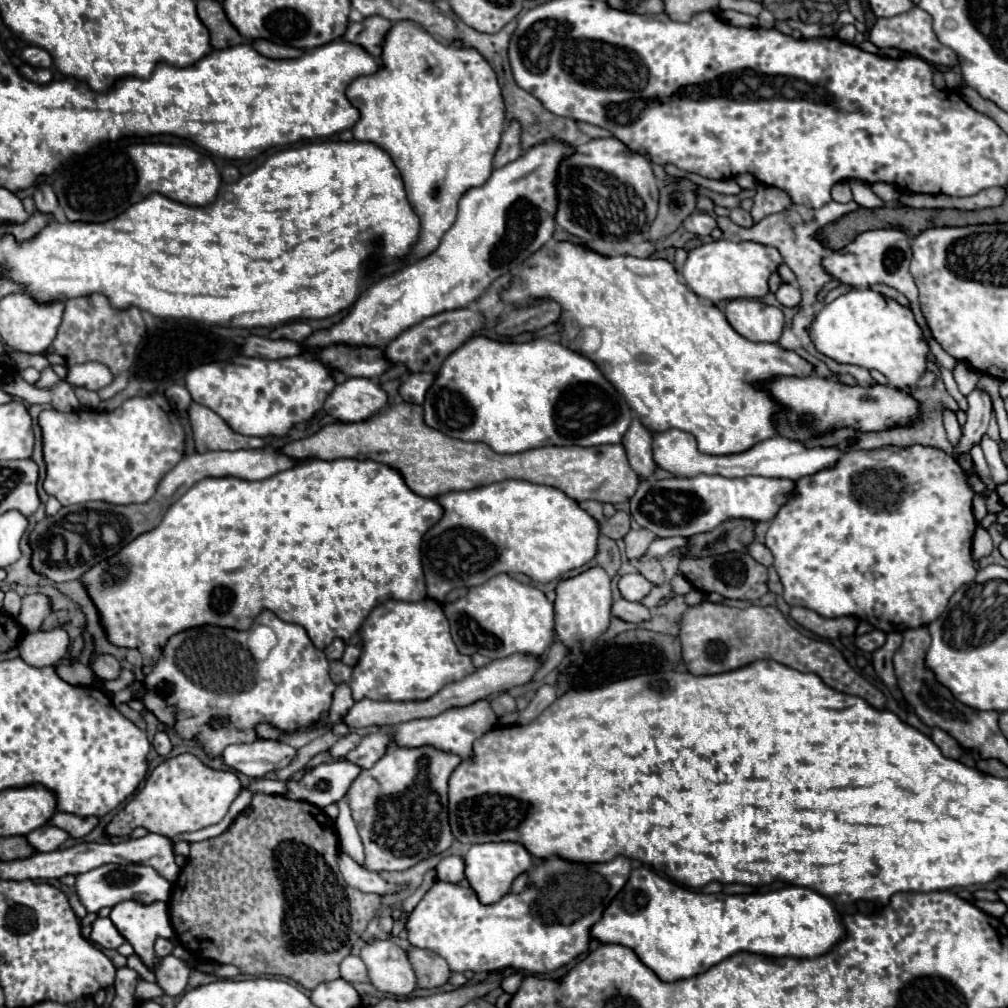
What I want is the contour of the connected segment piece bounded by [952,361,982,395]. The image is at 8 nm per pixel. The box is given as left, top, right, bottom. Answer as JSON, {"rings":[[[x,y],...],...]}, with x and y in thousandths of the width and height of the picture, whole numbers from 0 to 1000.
{"rings":[[[948,358],[948,362],[946,362],[944,370],[946,370],[946,376],[948,376],[948,380],[950,380],[952,390],[956,390],[956,392],[960,392],[960,390],[968,384],[970,376],[974,374],[970,368],[962,366],[956,358]]]}

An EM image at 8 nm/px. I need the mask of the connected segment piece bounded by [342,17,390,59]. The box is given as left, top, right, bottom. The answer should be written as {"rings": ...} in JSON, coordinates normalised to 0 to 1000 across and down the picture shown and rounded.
{"rings":[[[363,17],[357,23],[347,23],[343,33],[341,33],[341,41],[357,45],[361,51],[365,51],[369,57],[377,57],[379,53],[379,41],[381,35],[387,29],[387,21],[379,19],[379,17]]]}

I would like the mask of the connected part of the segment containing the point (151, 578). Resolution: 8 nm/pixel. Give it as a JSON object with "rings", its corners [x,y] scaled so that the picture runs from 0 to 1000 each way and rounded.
{"rings":[[[333,455],[333,457],[306,457],[300,461],[292,461],[290,465],[278,467],[266,475],[260,477],[238,477],[232,473],[220,473],[220,475],[200,475],[196,477],[188,487],[185,487],[163,511],[161,519],[137,531],[131,539],[121,543],[117,551],[93,561],[85,570],[79,572],[79,578],[83,580],[87,592],[97,604],[99,618],[105,626],[105,632],[115,642],[125,644],[137,644],[143,652],[143,660],[151,662],[161,652],[161,642],[165,640],[165,634],[169,630],[175,630],[177,626],[185,626],[188,622],[200,622],[200,620],[214,620],[214,622],[228,622],[234,626],[244,626],[250,622],[252,614],[260,606],[274,608],[280,616],[300,620],[308,632],[308,636],[321,644],[325,642],[333,632],[345,636],[361,618],[365,608],[371,604],[371,600],[377,600],[385,594],[395,596],[417,596],[423,592],[423,580],[421,580],[421,568],[419,568],[419,557],[417,557],[417,539],[419,531],[438,513],[438,503],[433,495],[423,495],[413,489],[409,489],[399,471],[385,463],[377,461],[373,457],[355,457],[355,455]]]}

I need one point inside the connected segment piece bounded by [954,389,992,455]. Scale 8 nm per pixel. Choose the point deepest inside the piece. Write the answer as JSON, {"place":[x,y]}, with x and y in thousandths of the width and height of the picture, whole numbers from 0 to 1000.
{"place":[971,400]}

